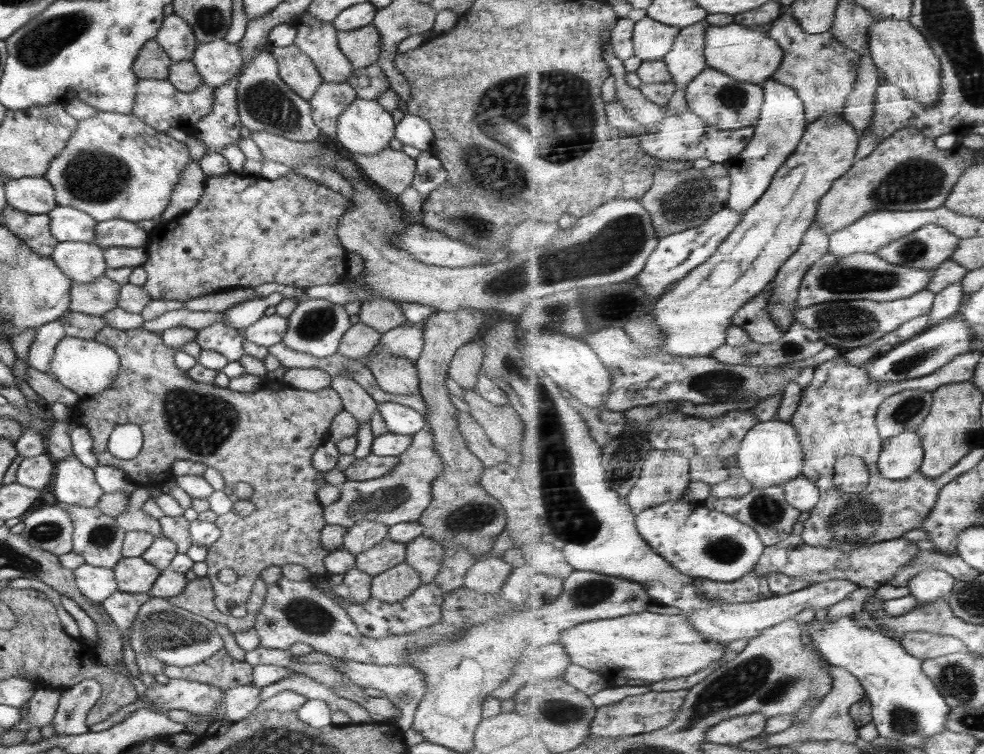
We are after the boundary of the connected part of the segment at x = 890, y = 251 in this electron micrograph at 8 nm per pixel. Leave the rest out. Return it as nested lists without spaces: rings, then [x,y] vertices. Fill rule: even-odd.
[[[927,224],[913,235],[903,236],[901,239],[883,246],[878,253],[884,260],[889,260],[894,264],[905,264],[910,268],[934,269],[948,262],[954,256],[961,240],[962,238],[950,232],[949,228],[938,224]]]

